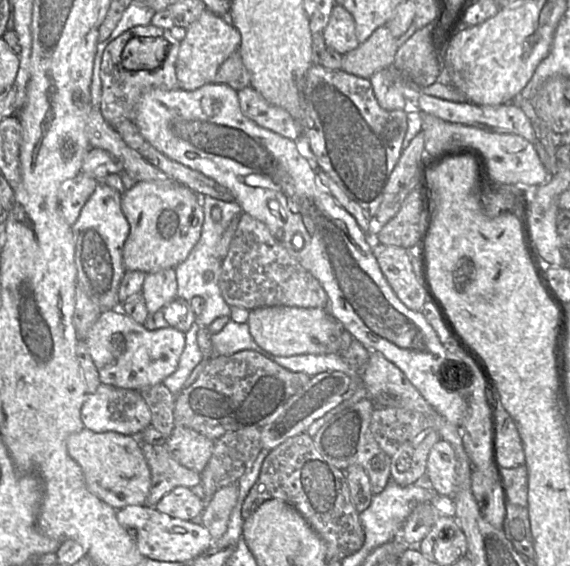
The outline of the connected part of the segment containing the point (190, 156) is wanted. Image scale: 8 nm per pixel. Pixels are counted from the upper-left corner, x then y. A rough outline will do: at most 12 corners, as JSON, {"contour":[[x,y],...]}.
{"contour":[[149,90],[133,122],[215,180],[319,281],[328,310],[454,426],[448,351],[368,235],[237,91]]}

